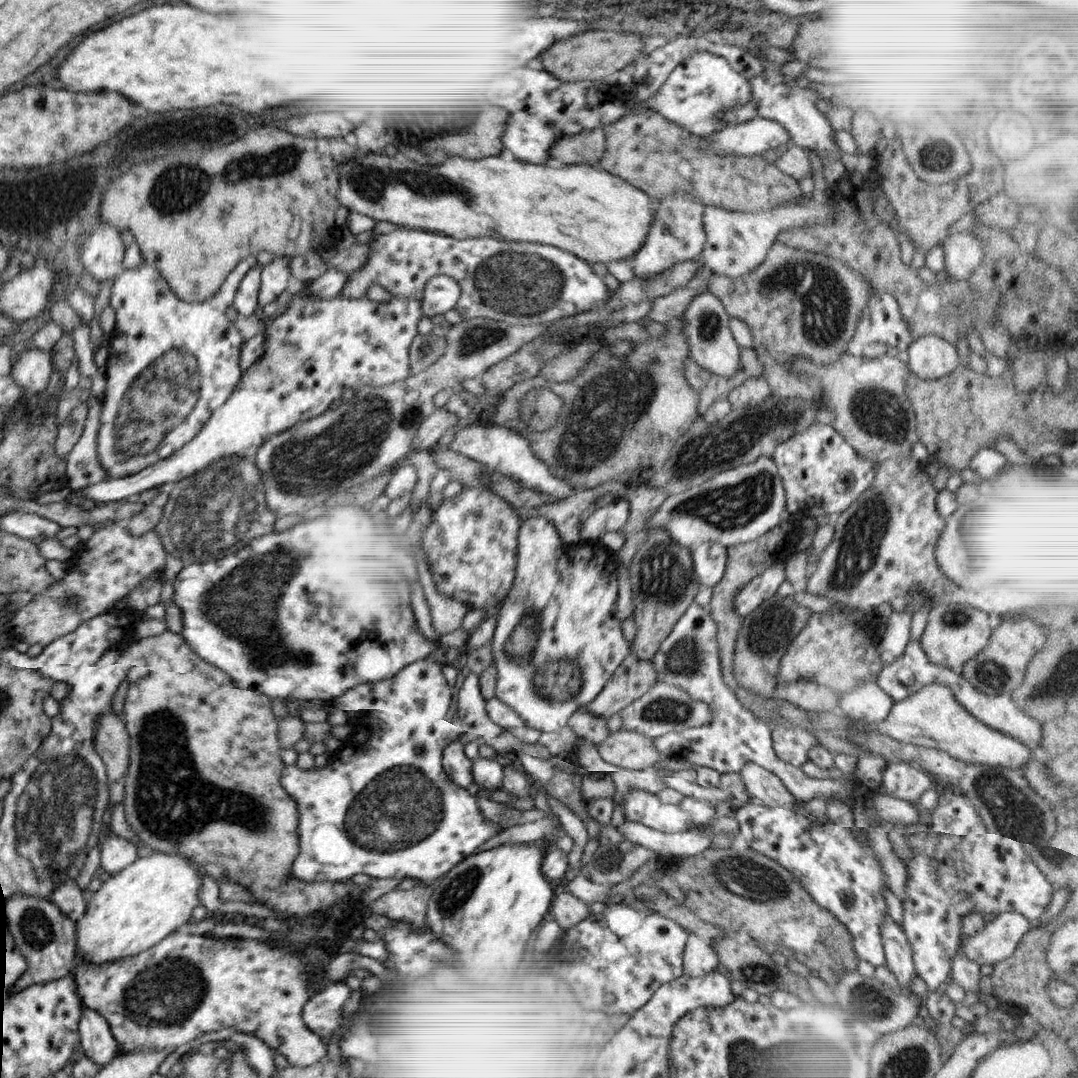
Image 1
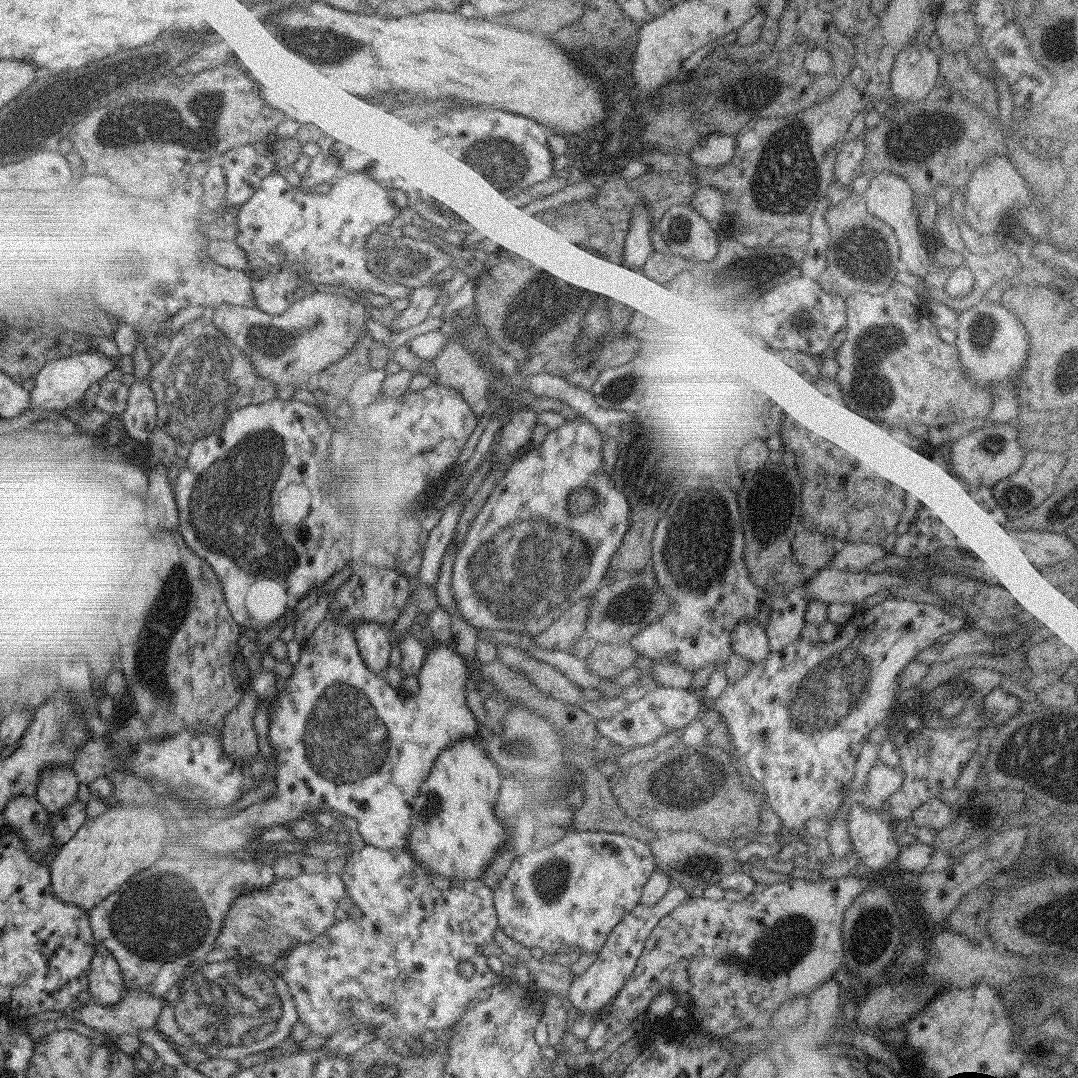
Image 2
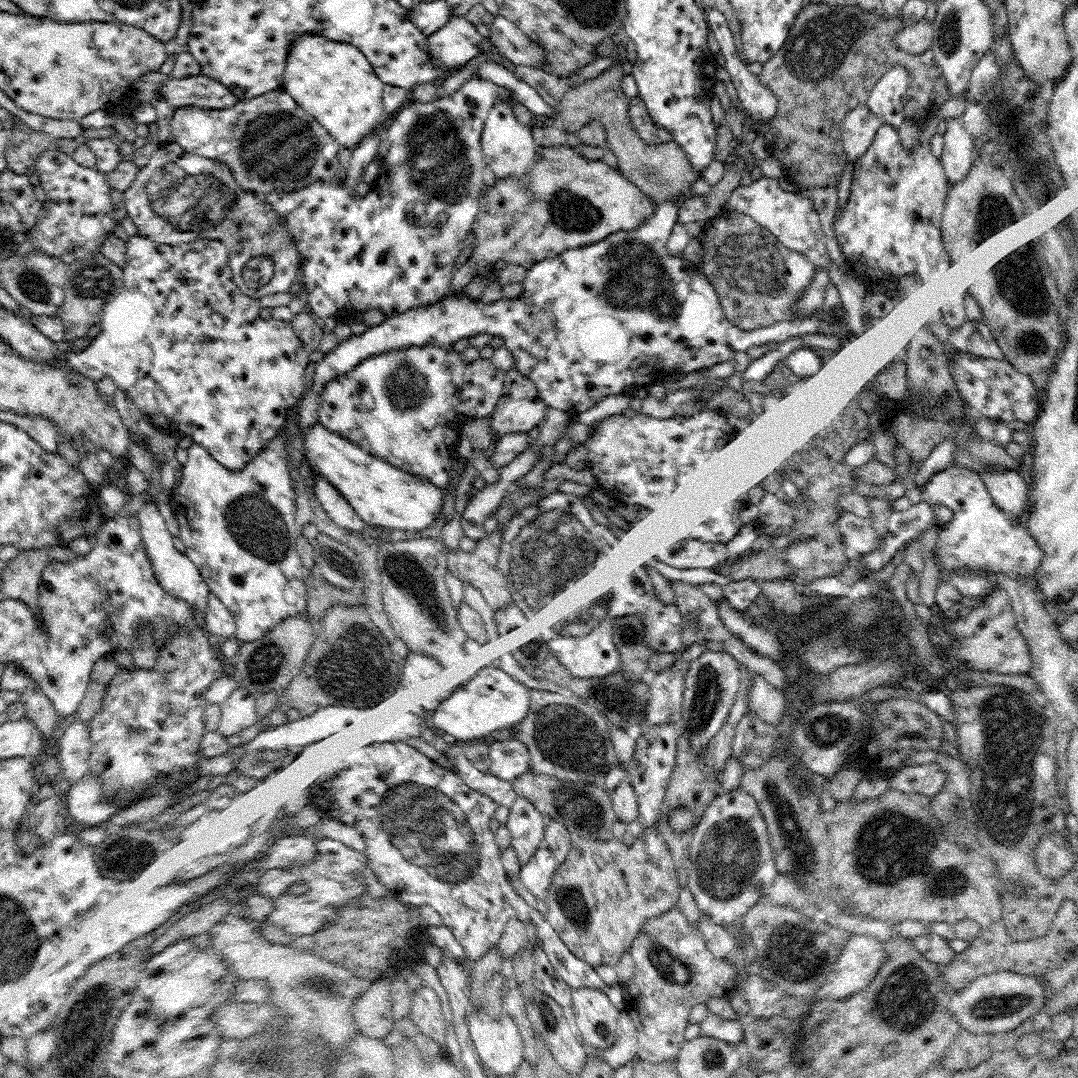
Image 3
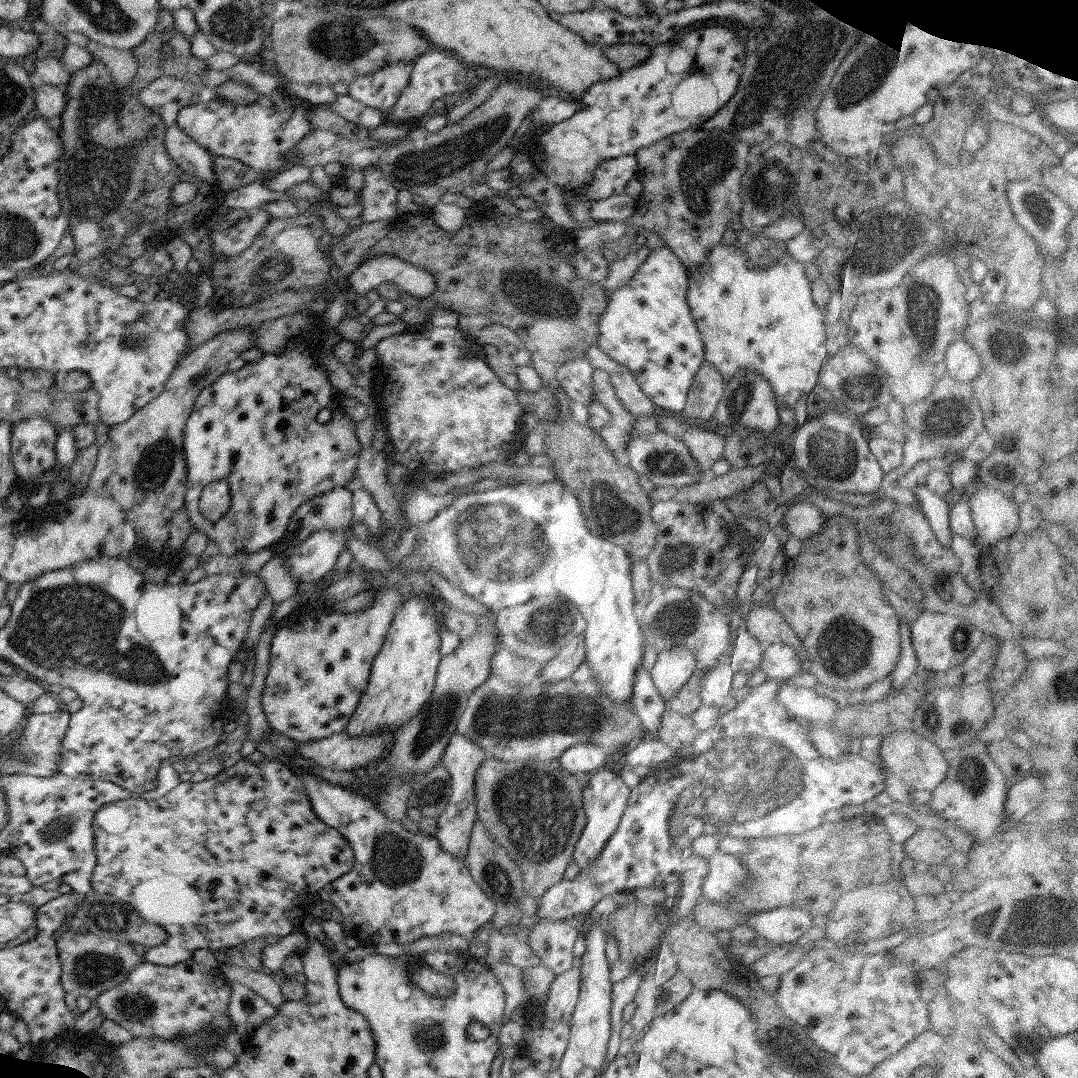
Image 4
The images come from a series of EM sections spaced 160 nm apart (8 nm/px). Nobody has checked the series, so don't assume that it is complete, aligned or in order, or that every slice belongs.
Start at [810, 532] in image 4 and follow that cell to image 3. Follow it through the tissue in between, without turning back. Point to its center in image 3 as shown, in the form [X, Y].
[653, 757]

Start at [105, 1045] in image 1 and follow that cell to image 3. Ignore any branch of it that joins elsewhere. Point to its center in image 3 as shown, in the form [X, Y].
[199, 92]

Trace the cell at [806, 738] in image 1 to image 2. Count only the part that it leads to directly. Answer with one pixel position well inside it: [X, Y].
[787, 623]

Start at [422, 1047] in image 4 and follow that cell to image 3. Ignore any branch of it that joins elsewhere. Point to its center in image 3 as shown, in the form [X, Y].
[94, 607]

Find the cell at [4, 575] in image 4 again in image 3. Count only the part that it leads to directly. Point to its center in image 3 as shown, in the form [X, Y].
[509, 150]

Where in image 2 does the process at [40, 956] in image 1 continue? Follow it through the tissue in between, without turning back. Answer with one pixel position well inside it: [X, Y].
[29, 821]

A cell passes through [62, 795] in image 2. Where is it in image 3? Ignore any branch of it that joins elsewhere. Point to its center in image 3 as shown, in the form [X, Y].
[453, 44]

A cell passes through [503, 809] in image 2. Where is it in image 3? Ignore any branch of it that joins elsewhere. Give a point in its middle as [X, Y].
[342, 515]

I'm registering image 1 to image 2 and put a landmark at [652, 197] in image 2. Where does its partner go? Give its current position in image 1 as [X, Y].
[691, 318]

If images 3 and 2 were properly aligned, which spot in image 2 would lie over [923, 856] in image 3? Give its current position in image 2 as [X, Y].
[796, 157]

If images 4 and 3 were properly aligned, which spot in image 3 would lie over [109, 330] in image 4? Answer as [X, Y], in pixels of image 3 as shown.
[690, 141]

